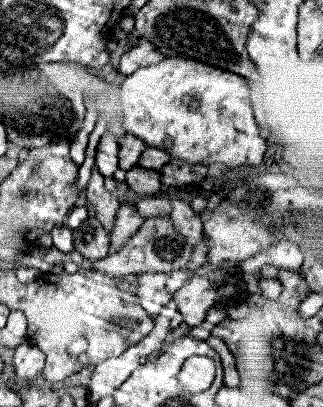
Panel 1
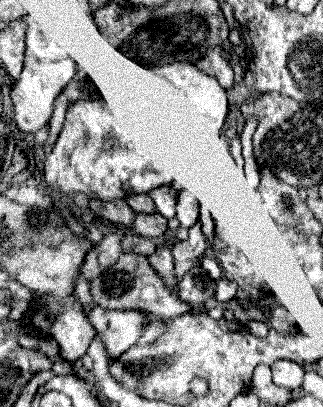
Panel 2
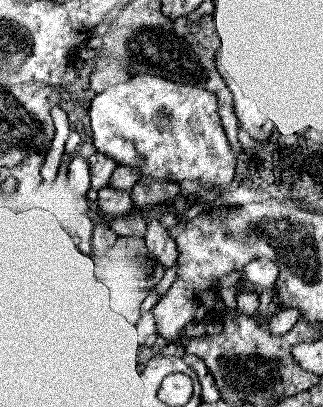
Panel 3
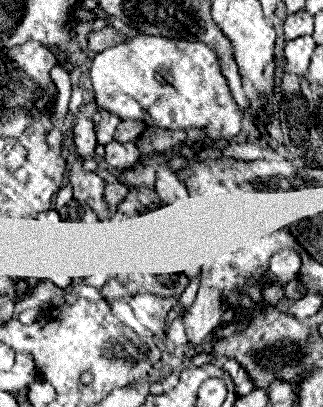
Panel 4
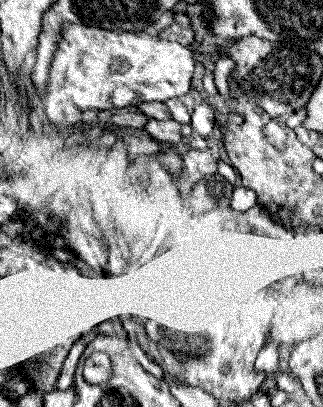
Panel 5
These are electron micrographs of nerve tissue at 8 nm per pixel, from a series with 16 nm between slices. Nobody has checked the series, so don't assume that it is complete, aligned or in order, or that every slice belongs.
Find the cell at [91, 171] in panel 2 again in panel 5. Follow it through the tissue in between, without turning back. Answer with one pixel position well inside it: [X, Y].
[114, 72]

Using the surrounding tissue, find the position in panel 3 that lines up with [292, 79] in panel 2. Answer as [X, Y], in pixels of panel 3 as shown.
[23, 66]

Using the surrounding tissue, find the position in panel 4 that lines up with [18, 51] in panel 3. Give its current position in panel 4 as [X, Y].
[12, 12]

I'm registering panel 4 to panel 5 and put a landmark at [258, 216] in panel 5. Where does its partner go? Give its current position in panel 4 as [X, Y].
[46, 290]

